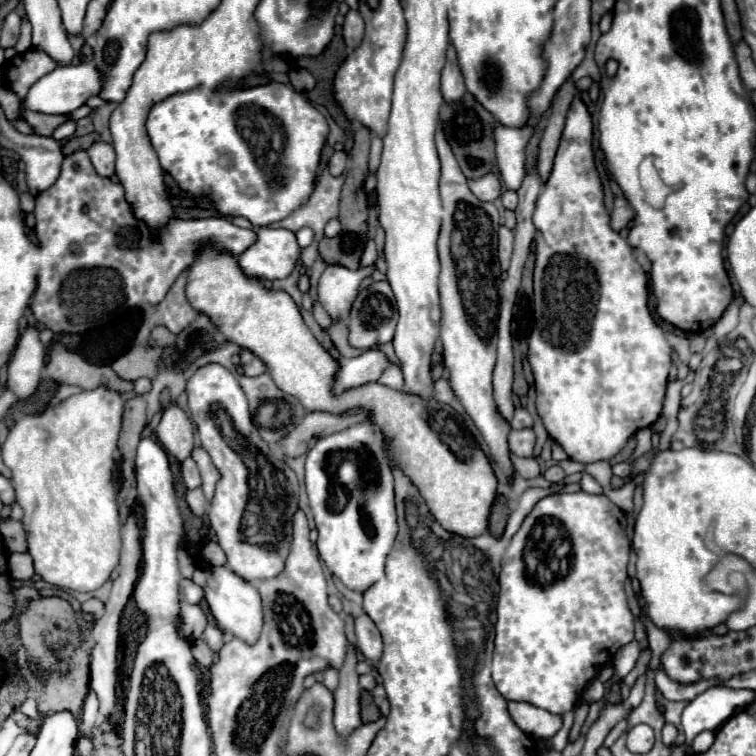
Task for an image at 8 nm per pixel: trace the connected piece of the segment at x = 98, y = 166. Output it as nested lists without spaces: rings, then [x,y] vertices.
[[[97,141],[87,149],[91,163],[97,171],[97,175],[101,177],[111,177],[115,173],[115,149],[111,147],[111,143],[103,143]]]

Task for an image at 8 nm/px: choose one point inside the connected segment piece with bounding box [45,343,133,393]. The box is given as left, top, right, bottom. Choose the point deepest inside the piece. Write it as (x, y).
(64, 366)

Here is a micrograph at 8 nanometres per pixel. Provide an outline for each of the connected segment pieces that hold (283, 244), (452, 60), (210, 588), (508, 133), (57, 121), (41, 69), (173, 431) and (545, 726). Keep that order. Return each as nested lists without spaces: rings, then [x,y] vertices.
[[[261,227],[257,235],[257,243],[239,255],[241,269],[249,277],[269,281],[289,277],[301,255],[295,233],[289,229]]]
[[[449,45],[447,49],[447,65],[441,75],[441,91],[445,101],[457,101],[465,93],[465,81],[463,81],[463,73],[461,73],[453,45]]]
[[[213,567],[209,571],[195,569],[193,581],[203,587],[205,599],[207,599],[211,613],[213,613],[221,631],[229,631],[231,635],[243,639],[249,645],[253,645],[259,639],[259,633],[263,627],[263,609],[261,609],[259,591],[253,587],[253,583],[235,575],[227,567]]]
[[[495,121],[495,155],[501,173],[501,183],[509,191],[517,191],[525,177],[525,147],[533,135],[531,127],[505,127]]]
[[[21,109],[21,117],[27,121],[29,127],[33,127],[35,135],[43,135],[43,137],[51,137],[51,133],[69,119],[69,115],[45,115],[25,109]]]
[[[29,49],[21,55],[15,55],[13,59],[3,63],[3,75],[5,75],[7,89],[11,89],[23,101],[29,87],[37,83],[43,75],[51,73],[55,67],[57,67],[55,61],[51,61],[47,53],[37,51],[37,49]]]
[[[169,393],[161,395],[161,403],[163,403],[163,417],[161,423],[157,425],[157,439],[169,455],[173,455],[177,461],[183,461],[193,451],[195,443],[193,423],[185,415],[185,411],[181,411],[169,399]]]
[[[509,701],[509,715],[523,733],[527,733],[529,737],[535,737],[535,739],[549,739],[561,729],[559,715],[553,715],[531,703]]]

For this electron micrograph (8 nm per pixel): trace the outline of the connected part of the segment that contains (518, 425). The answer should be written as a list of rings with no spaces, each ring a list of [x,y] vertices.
[[[517,407],[515,413],[513,413],[513,419],[511,419],[511,427],[513,429],[525,429],[525,427],[533,427],[533,419],[529,415],[527,409],[523,407]]]

